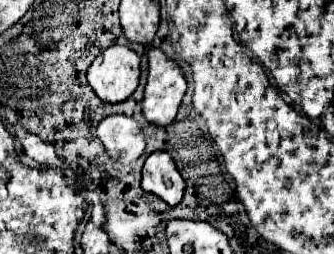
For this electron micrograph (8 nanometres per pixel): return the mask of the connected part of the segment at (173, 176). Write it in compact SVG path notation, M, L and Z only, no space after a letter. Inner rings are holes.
M152 152L142 168L142 188L166 200L170 206L176 206L184 194L184 178L176 170L174 160L168 152Z

